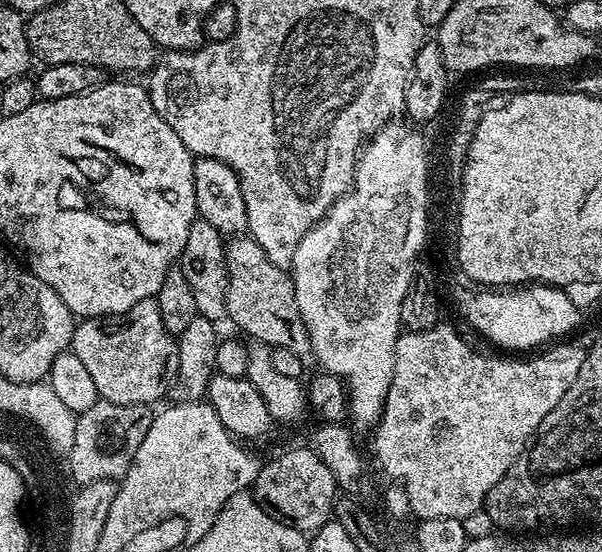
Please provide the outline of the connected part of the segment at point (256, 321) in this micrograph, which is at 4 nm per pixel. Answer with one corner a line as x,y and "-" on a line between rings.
248,235
230,239
225,245
227,262
227,317
237,328
242,328
250,341
268,344
273,348
286,348
302,358
310,355
309,336
301,321
299,306
295,302
293,277
288,271
271,262

